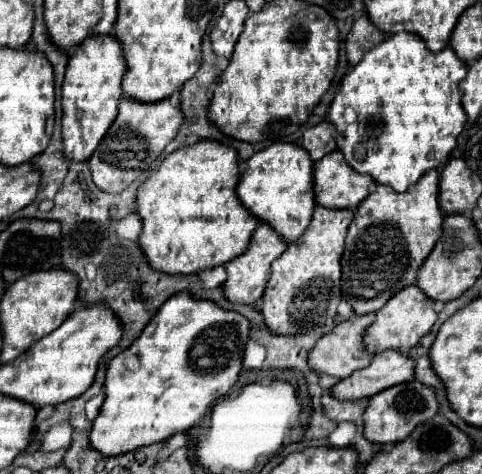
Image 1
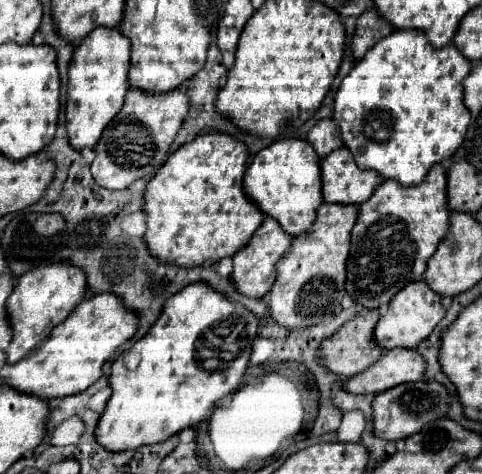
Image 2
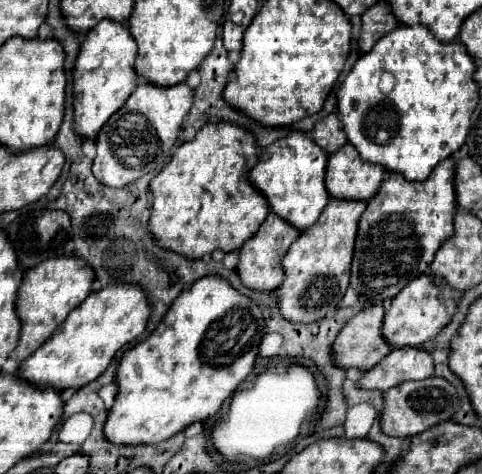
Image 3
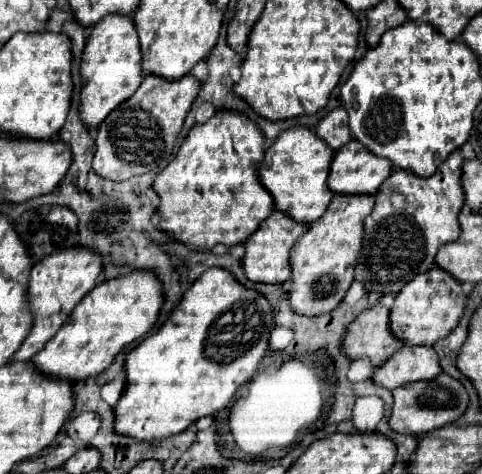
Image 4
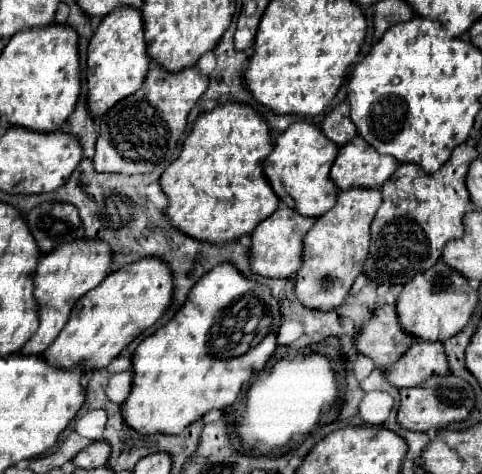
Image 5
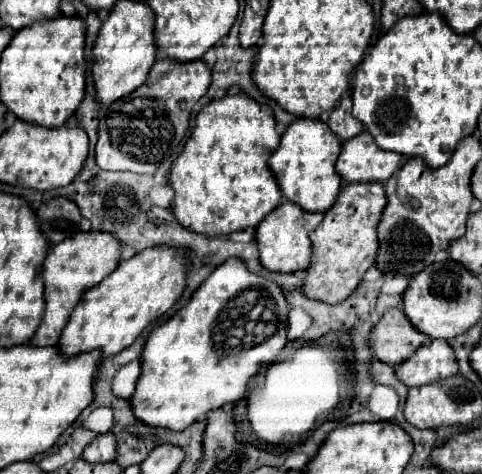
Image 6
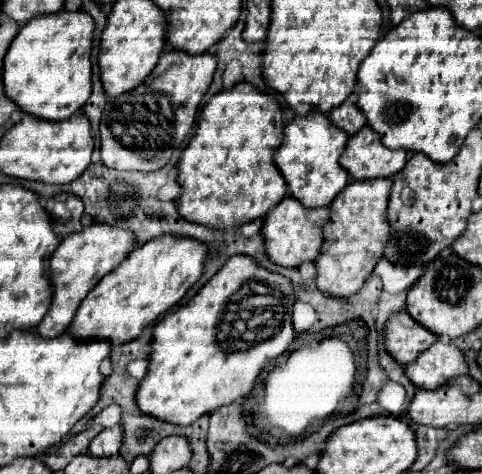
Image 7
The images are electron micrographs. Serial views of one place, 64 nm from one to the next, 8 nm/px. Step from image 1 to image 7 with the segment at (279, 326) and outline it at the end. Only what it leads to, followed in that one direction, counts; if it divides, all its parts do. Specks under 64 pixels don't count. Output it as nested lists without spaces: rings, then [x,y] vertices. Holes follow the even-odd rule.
[[[392,178],[352,180],[332,200],[330,224],[326,224],[326,242],[316,258],[318,288],[326,296],[352,296],[370,278],[374,266],[384,256],[384,248],[392,238],[392,224],[388,220],[388,200]]]

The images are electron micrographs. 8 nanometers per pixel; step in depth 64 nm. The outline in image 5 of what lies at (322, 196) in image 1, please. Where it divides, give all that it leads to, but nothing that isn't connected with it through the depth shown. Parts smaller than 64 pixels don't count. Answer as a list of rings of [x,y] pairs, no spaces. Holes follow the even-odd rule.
[[[356,136],[340,148],[332,166],[332,180],[340,190],[352,186],[380,188],[396,168],[398,162],[392,156],[376,152],[362,136]]]

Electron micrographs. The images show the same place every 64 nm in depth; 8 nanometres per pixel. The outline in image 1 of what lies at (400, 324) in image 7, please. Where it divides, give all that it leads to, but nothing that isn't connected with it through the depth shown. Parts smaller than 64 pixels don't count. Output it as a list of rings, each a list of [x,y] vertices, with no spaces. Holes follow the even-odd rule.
[[[364,314],[364,316],[352,316],[350,320],[340,322],[330,334],[322,336],[312,348],[308,356],[310,368],[320,374],[328,374],[336,378],[348,378],[352,372],[366,368],[374,356],[364,346],[364,332],[374,320],[376,320],[376,314]]]

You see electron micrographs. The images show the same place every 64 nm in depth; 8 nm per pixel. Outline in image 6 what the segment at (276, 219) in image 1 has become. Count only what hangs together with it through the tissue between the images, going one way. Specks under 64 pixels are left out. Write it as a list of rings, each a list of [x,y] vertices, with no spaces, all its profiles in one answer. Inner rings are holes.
[[[298,118],[282,134],[280,146],[272,152],[268,166],[278,178],[284,198],[300,204],[308,212],[324,212],[340,194],[342,178],[334,164],[342,150],[342,140],[320,118]]]

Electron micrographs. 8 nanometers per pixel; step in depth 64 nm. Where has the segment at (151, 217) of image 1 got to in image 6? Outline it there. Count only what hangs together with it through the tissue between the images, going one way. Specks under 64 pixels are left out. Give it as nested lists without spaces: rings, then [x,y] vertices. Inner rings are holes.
[[[238,92],[234,96],[228,94],[224,98],[208,102],[196,116],[196,126],[170,170],[172,188],[176,192],[172,210],[178,222],[184,224],[184,228],[206,236],[226,236],[236,230],[258,226],[264,216],[272,212],[282,200],[282,190],[268,166],[268,158],[278,148],[278,144],[280,134],[276,130],[276,118],[272,116],[270,106],[256,102],[244,92]]]

